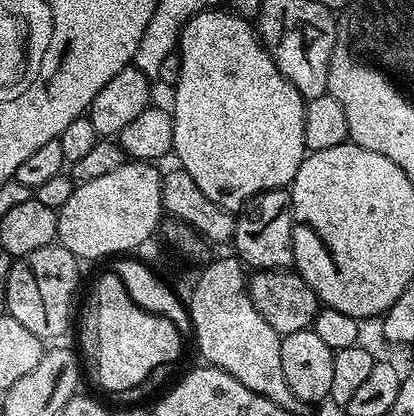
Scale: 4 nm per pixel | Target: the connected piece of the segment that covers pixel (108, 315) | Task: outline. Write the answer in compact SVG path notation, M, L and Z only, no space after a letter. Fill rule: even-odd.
M108 271L93 285L93 301L97 304L97 310L93 313L93 333L97 336L97 381L109 393L123 395L127 390L134 389L147 375L151 375L156 369L165 369L181 353L183 336L171 319L163 318L135 303L123 281L114 271Z

